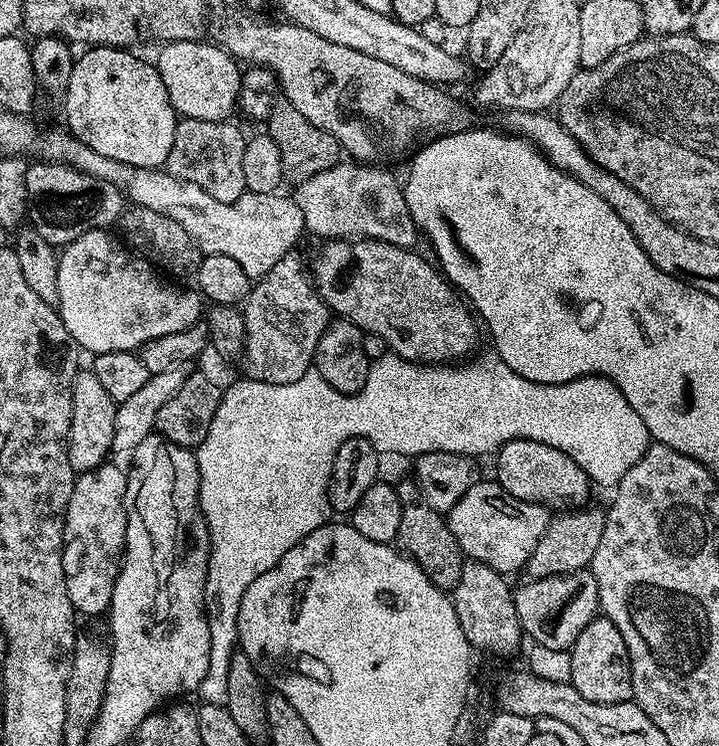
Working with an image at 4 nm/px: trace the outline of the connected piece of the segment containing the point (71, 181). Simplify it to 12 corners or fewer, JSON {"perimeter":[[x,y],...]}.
{"perimeter":[[29,163],[27,219],[69,244],[124,215],[118,186],[71,164]]}

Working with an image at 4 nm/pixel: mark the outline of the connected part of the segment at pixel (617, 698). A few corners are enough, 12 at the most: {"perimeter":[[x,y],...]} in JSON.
{"perimeter":[[597,618],[570,649],[582,698],[633,699],[630,654],[614,622]]}

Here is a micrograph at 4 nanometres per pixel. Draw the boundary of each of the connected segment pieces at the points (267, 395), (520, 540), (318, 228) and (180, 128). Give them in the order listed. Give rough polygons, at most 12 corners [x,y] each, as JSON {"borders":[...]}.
{"borders":[[[498,355],[223,389],[194,452],[212,555],[203,703],[242,594],[329,523],[338,446],[568,454],[615,489],[646,422],[604,376]],[[480,478],[446,519],[498,573],[527,565],[550,512]],[[341,162],[295,185],[305,229],[415,249],[401,181]],[[181,117],[165,171],[220,202],[246,190],[248,136]]]}

